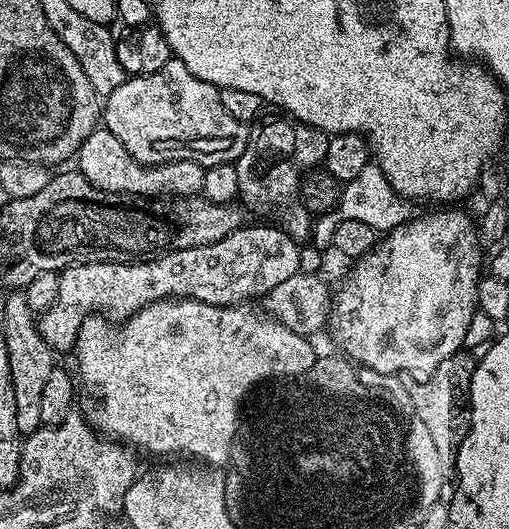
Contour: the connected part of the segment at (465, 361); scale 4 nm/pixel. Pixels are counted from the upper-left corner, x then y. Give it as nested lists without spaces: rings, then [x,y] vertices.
[[[464,349],[458,350],[432,368],[425,378],[429,378],[425,383],[412,383],[408,388],[409,395],[413,398],[414,409],[424,422],[423,430],[427,431],[428,439],[434,441],[434,449],[438,449],[438,465],[442,469],[442,477],[445,481],[455,480],[457,476],[456,454],[472,420],[470,385],[477,362],[475,354]]]

